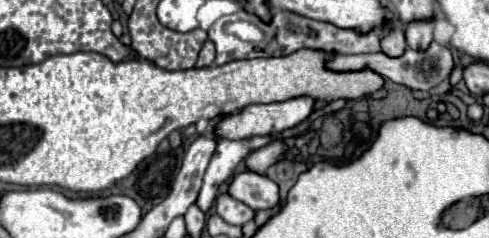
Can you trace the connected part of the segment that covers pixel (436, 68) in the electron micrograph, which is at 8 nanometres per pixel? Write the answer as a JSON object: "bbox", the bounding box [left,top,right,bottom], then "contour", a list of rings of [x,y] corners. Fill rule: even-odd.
{"bbox":[327,43,455,89],"contour":[[[431,43],[431,47],[427,51],[411,51],[407,47],[407,51],[399,57],[399,59],[391,59],[389,55],[383,55],[383,51],[379,53],[369,53],[369,55],[335,55],[335,59],[331,57],[327,61],[327,67],[333,71],[349,71],[349,69],[363,69],[369,67],[373,71],[377,71],[379,75],[383,75],[385,79],[391,79],[395,83],[401,83],[409,89],[433,89],[437,87],[441,81],[445,81],[449,77],[449,73],[453,71],[455,63],[453,63],[453,55],[447,47],[439,45],[439,43]]]}

